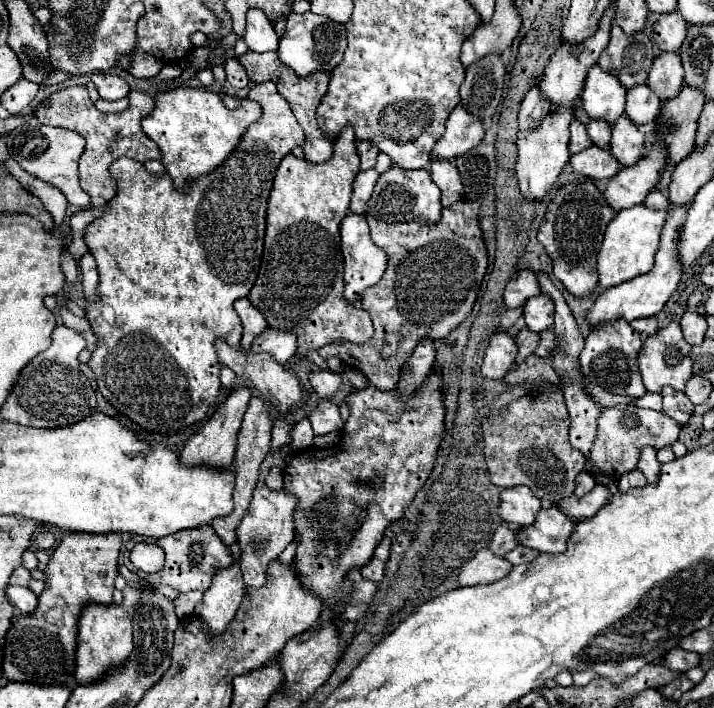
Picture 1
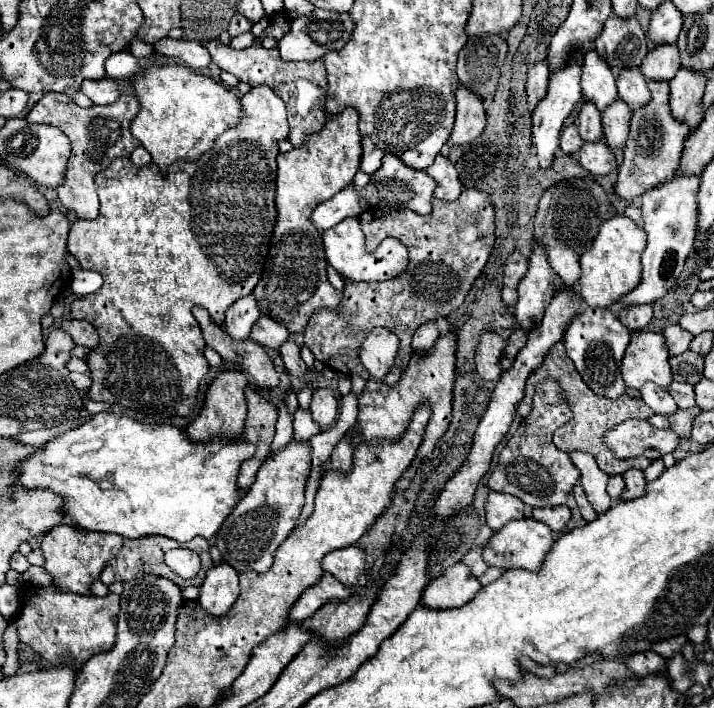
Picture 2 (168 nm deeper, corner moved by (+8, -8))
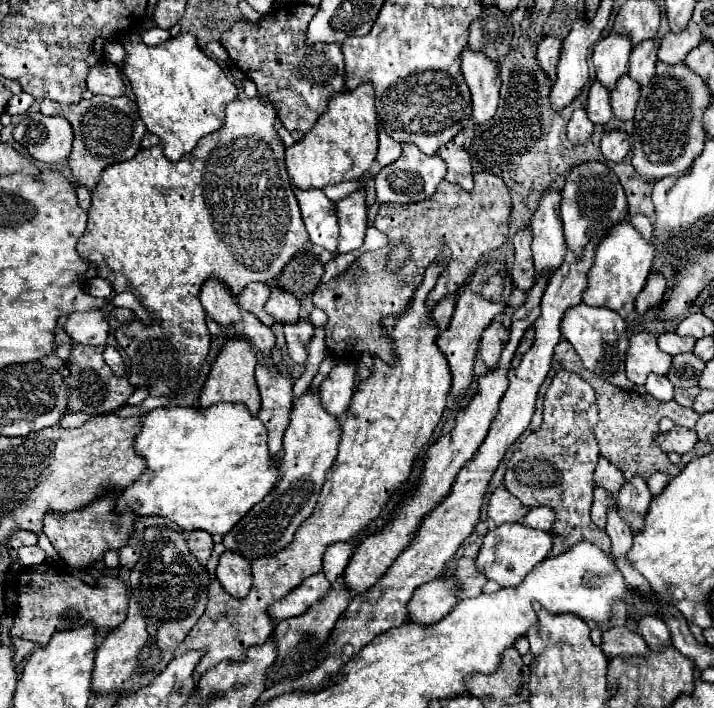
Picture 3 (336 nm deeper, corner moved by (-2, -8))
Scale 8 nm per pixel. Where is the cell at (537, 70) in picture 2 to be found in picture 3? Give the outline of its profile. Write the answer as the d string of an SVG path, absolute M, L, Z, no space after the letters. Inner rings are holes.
M548 35L538 43L538 61L550 79L556 79L556 63L560 59L560 47L562 41L554 35Z

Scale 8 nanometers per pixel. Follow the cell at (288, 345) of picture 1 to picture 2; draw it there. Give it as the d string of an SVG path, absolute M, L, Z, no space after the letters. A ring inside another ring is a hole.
M262 315L258 319L258 323L252 327L250 339L260 343L262 347L270 347L270 349L278 351L278 347L282 347L282 343L286 343L288 335L290 333L288 333L288 329L282 323L276 323L270 317Z

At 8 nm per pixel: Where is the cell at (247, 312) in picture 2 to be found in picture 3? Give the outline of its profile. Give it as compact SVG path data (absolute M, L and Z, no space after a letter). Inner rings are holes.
M250 283L238 295L238 305L242 309L246 309L246 311L252 311L262 323L266 323L268 327L272 327L274 325L274 319L272 319L272 315L268 315L264 311L266 299L268 299L268 287L264 283Z

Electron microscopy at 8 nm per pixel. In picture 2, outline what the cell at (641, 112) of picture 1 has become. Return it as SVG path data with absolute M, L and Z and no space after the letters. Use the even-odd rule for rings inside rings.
M638 69L622 71L618 75L618 97L634 111L638 107L646 107L650 103L648 85Z

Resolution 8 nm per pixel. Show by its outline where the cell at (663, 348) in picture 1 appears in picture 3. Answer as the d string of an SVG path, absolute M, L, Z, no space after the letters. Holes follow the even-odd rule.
M630 333L628 337L630 347L626 353L626 377L636 383L644 385L648 373L666 375L672 357L668 357L664 351L658 349L656 337L650 333Z

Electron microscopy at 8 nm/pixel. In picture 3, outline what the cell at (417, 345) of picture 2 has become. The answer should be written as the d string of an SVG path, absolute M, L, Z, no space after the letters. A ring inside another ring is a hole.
M446 295L444 299L440 299L440 303L436 303L432 315L434 315L434 321L436 321L440 331L444 331L450 325L450 319L452 319L452 313L454 313L454 305L456 305L456 297L454 295Z

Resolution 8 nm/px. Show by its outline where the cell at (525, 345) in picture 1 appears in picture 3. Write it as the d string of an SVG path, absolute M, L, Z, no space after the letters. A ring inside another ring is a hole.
M530 328L526 331L522 340L520 341L520 344L516 350L516 353L514 353L514 363L518 363L518 360L521 360L524 354L533 345L534 336L535 336L535 331L533 328Z

